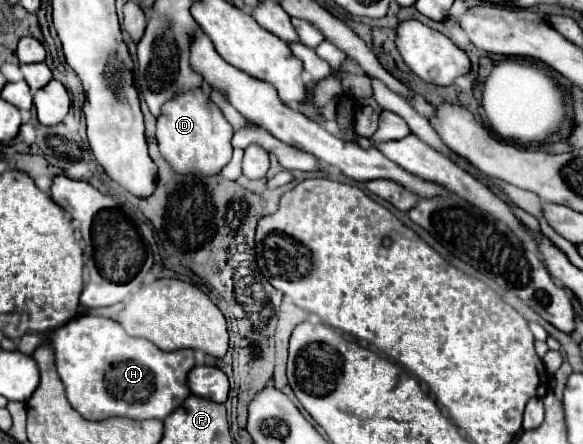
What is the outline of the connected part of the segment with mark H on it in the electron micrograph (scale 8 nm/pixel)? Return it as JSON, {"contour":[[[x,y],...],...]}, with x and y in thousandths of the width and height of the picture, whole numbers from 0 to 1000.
{"contour":[[[170,712],[125,716],[118,721],[118,730],[98,739],[87,752],[87,779],[94,788],[98,838],[111,865],[115,901],[149,946],[180,946],[187,937],[214,937],[228,946],[280,946],[328,887],[321,869],[321,842],[334,824],[331,788],[280,793],[256,766],[218,757],[218,748],[197,721]]]}

